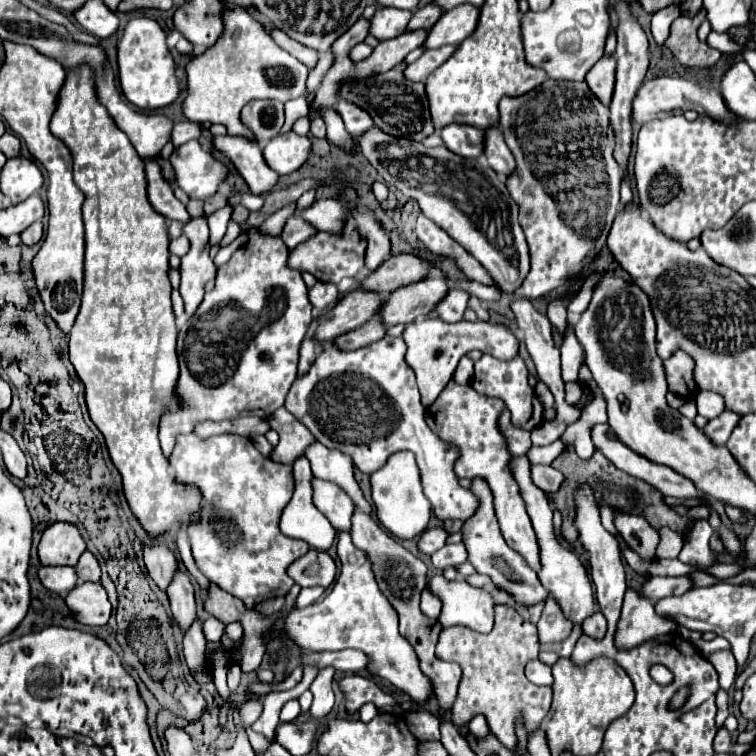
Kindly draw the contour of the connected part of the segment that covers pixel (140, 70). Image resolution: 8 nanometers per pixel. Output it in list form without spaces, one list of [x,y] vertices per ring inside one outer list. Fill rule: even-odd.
[[[145,16],[129,20],[123,30],[123,36],[117,42],[117,66],[119,66],[119,84],[125,98],[141,110],[155,110],[169,106],[179,96],[179,82],[173,74],[175,62],[165,44],[163,28]]]

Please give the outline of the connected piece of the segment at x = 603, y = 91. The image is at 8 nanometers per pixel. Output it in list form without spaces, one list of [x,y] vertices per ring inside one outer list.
[[[603,56],[597,60],[587,74],[587,84],[603,104],[609,104],[615,84],[615,56]]]

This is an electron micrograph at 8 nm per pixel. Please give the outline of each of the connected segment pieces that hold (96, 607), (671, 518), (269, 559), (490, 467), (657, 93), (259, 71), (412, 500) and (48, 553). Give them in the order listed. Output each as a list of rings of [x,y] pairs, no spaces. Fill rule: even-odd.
[[[79,582],[67,596],[65,604],[69,606],[73,618],[87,626],[105,626],[111,616],[111,604],[107,592],[101,584]]]
[[[565,446],[565,450],[553,460],[551,466],[557,468],[557,470],[561,470],[563,476],[565,476],[561,488],[559,488],[555,494],[551,494],[551,500],[553,500],[555,510],[559,510],[559,512],[563,514],[563,522],[565,522],[565,524],[561,526],[561,536],[563,536],[569,544],[573,544],[573,542],[577,540],[577,530],[573,528],[573,518],[575,518],[573,490],[577,488],[577,482],[579,482],[579,484],[587,482],[587,484],[593,486],[597,504],[603,500],[605,504],[613,506],[613,510],[631,512],[631,514],[643,514],[643,516],[649,520],[649,524],[655,526],[655,528],[671,526],[671,528],[675,528],[675,530],[683,532],[683,530],[687,530],[687,528],[691,526],[693,520],[697,520],[697,518],[707,518],[707,510],[701,508],[701,506],[695,506],[693,510],[689,510],[689,516],[679,516],[679,514],[675,514],[669,506],[663,504],[661,492],[657,492],[653,486],[649,486],[649,484],[645,484],[645,482],[641,482],[641,480],[637,480],[637,478],[631,478],[629,474],[617,470],[611,462],[607,462],[607,458],[605,458],[601,452],[595,452],[591,460],[581,460],[581,458],[575,454],[573,446]]]
[[[193,433],[179,435],[176,437],[169,462],[175,470],[177,480],[197,484],[203,492],[201,522],[189,526],[189,542],[191,542],[191,550],[193,550],[197,568],[209,578],[209,582],[217,584],[217,586],[221,586],[221,590],[237,596],[249,608],[257,606],[265,598],[285,596],[289,592],[289,588],[293,586],[293,580],[287,576],[287,566],[309,550],[307,542],[293,540],[279,530],[281,512],[293,494],[291,466],[263,458],[261,452],[253,446],[253,442],[249,438],[235,436],[235,434],[211,436],[207,440],[202,440]]]
[[[453,380],[445,386],[445,390],[439,394],[439,398],[427,408],[427,424],[429,428],[443,440],[459,450],[459,458],[455,462],[455,474],[457,478],[475,478],[481,476],[487,480],[493,496],[495,496],[495,508],[499,526],[503,532],[503,538],[509,548],[517,550],[525,562],[537,572],[541,570],[539,560],[539,546],[537,536],[533,534],[531,520],[525,512],[525,502],[521,500],[517,482],[511,476],[509,470],[509,458],[511,454],[505,450],[505,440],[497,430],[497,418],[503,410],[503,402],[499,398],[489,398],[477,394],[471,386],[457,386]]]
[[[671,74],[671,76],[651,76],[639,86],[637,98],[633,100],[633,120],[637,124],[645,124],[645,122],[649,122],[653,118],[665,118],[665,116],[673,116],[673,114],[683,114],[689,108],[699,112],[699,114],[713,116],[717,120],[721,118],[723,122],[729,122],[731,118],[735,118],[735,114],[731,114],[725,108],[725,102],[723,102],[719,90],[707,88],[705,84],[699,84],[697,80],[687,80],[687,78],[681,78],[677,74]]]
[[[225,2],[221,20],[221,38],[203,54],[193,54],[185,66],[187,96],[183,100],[183,116],[197,124],[223,124],[227,126],[229,134],[243,134],[253,138],[239,120],[241,108],[257,98],[273,98],[279,102],[295,100],[305,92],[305,80],[309,70],[289,52],[279,48],[271,34],[265,30],[265,26],[239,4]],[[281,70],[287,70],[289,76],[283,78]]]
[[[395,452],[383,468],[371,474],[371,490],[373,504],[377,510],[379,522],[395,536],[395,538],[417,538],[431,520],[431,504],[423,494],[419,482],[419,468],[415,464],[415,456],[409,452]]]
[[[55,522],[49,528],[45,528],[41,542],[37,546],[37,554],[43,566],[49,564],[75,566],[83,550],[85,542],[79,530],[67,522]]]

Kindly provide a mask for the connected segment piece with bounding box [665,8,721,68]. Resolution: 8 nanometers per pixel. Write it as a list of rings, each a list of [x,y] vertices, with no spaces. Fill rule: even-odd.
[[[705,8],[693,18],[679,16],[669,30],[669,38],[665,40],[665,46],[685,68],[711,68],[721,56],[719,50],[697,38],[697,26],[701,26],[705,18]]]

